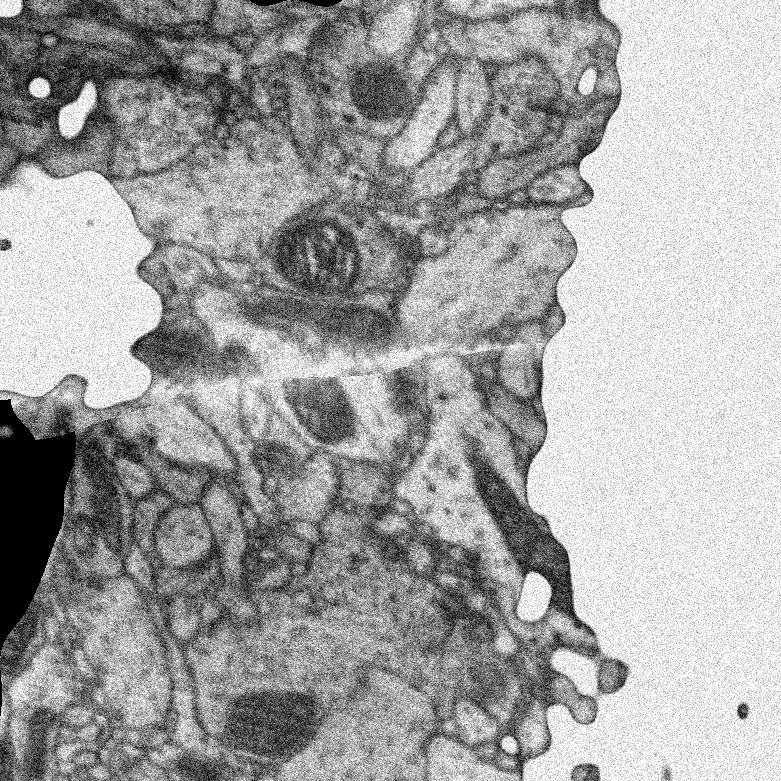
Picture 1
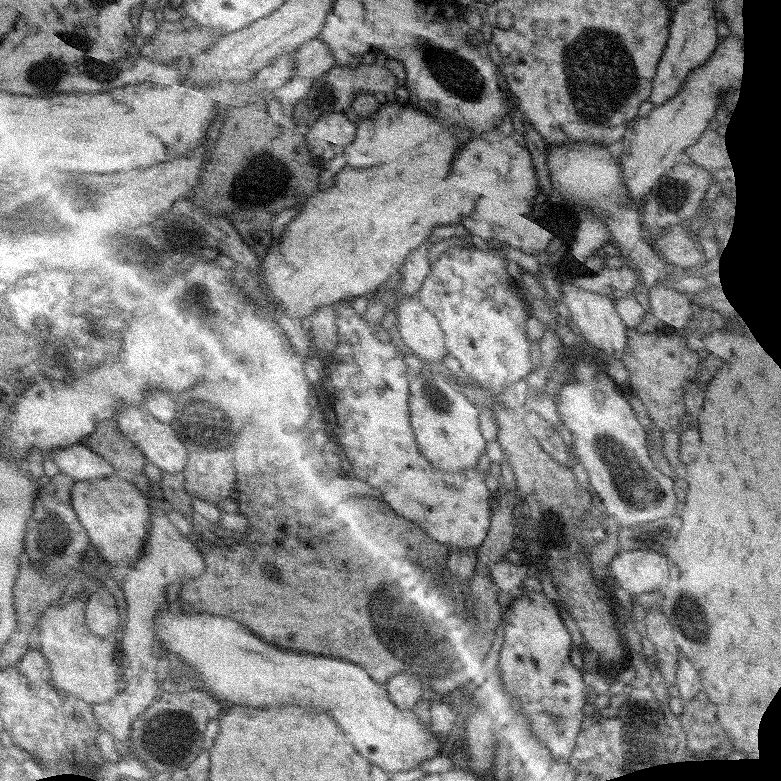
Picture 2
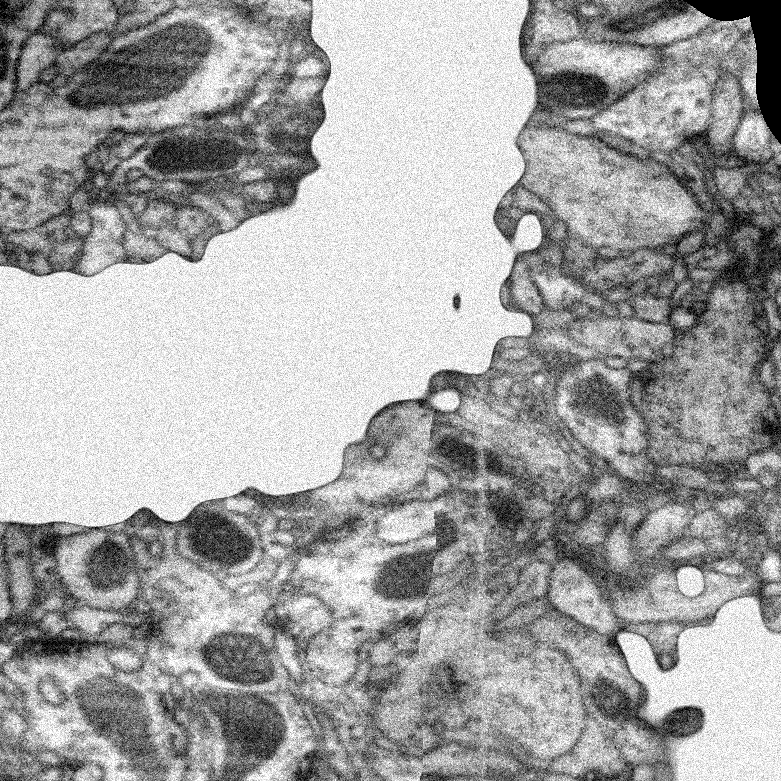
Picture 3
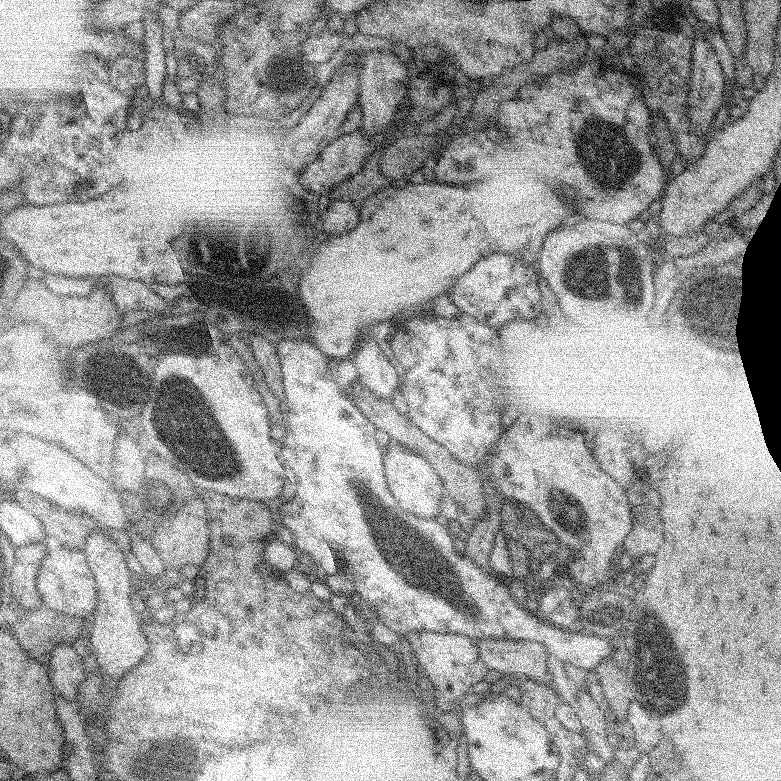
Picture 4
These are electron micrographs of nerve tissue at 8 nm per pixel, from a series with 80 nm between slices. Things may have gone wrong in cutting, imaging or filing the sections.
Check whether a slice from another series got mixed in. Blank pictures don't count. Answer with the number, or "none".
3

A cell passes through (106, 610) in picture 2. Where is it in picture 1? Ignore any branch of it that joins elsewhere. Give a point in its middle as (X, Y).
(183, 619)

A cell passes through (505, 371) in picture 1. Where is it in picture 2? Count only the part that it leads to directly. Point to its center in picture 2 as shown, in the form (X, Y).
(419, 328)

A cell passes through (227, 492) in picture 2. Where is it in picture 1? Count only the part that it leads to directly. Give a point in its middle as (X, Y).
(310, 496)

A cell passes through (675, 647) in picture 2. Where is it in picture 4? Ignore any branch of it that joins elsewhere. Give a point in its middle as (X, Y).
(614, 683)

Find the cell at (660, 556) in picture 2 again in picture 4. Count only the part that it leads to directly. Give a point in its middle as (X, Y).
(331, 476)

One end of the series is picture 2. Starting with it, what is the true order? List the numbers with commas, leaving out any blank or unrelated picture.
2, 4, 1

